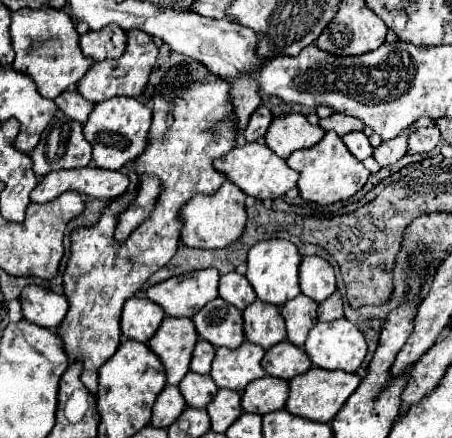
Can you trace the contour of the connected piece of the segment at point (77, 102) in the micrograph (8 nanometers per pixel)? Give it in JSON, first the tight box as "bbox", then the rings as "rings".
{"bbox":[55,90,95,122],"rings":[[[67,90],[65,94],[59,94],[55,98],[55,104],[61,112],[65,112],[69,118],[77,120],[77,122],[87,122],[91,110],[95,104],[91,104],[89,100],[81,98],[81,94],[77,94],[77,90]]]}

